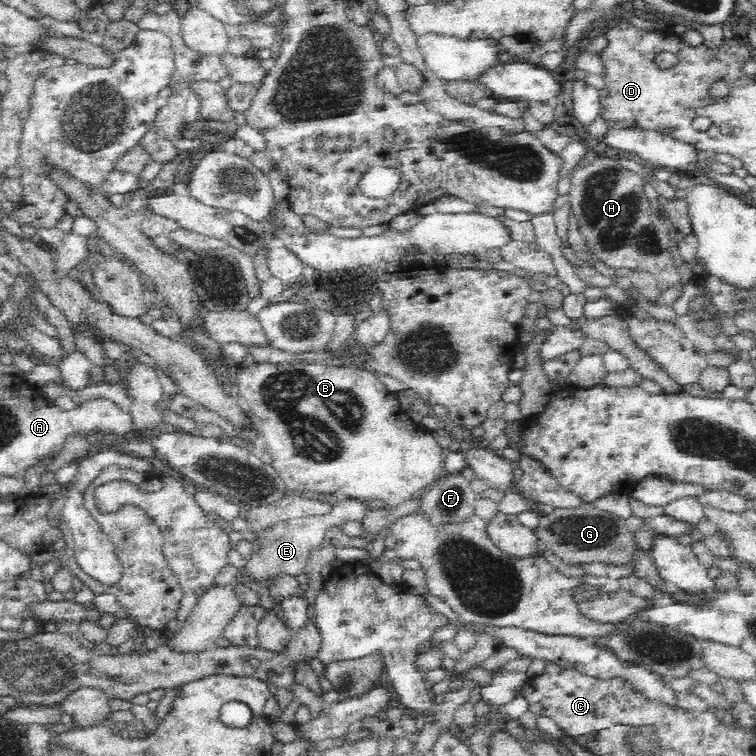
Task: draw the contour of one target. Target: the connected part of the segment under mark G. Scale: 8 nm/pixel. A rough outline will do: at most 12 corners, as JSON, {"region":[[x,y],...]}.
{"region":[[586,503],[556,508],[534,529],[566,564],[633,566],[626,520]]}

